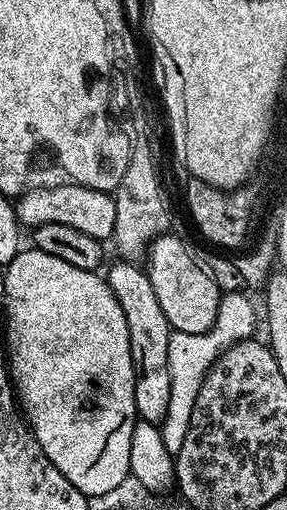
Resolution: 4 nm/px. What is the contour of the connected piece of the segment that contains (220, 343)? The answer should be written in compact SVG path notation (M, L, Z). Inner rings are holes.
M243 293L224 294L219 300L217 321L203 335L190 335L172 331L169 337L169 413L165 413L161 424L165 449L172 453L181 449L185 433L189 429L189 417L201 389L201 381L207 376L212 363L227 350L243 339L252 338L255 332L255 307Z

